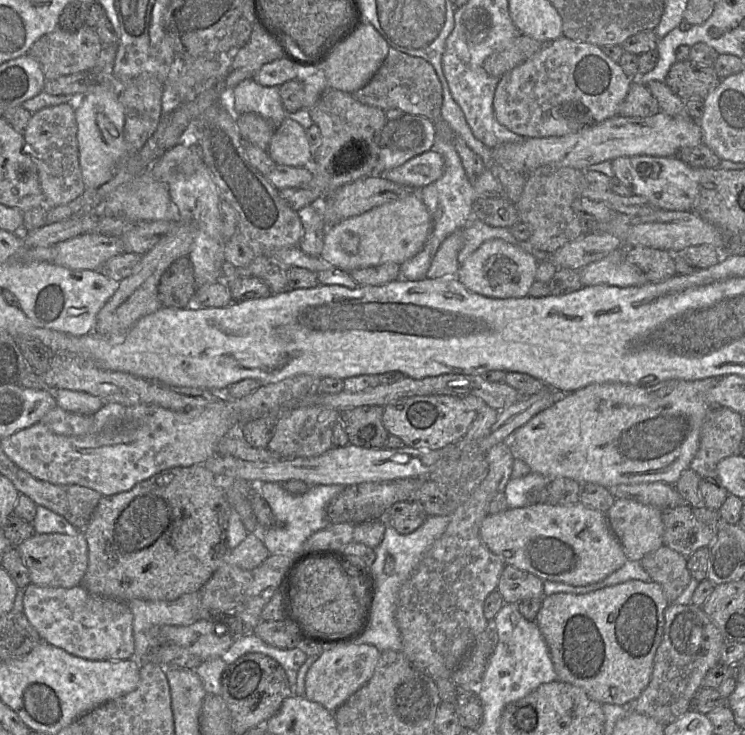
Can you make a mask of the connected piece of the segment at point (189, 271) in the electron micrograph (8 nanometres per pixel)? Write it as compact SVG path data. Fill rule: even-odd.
M190 259L174 261L161 276L158 299L162 306L182 309L195 305L196 283Z

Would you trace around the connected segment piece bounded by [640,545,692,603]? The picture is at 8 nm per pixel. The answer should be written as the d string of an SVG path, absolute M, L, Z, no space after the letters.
M665 545L646 554L640 563L651 581L661 585L669 603L683 593L692 578L687 558Z

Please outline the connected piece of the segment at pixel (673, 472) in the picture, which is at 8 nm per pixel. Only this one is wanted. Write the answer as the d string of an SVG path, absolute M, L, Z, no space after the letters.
M671 379L650 387L590 384L567 393L517 429L508 440L511 452L550 481L570 478L605 488L653 482L674 485L697 453L701 427L711 409L705 393L718 381Z

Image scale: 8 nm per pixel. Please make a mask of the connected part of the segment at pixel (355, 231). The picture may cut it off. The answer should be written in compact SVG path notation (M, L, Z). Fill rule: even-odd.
M418 189L402 199L382 204L327 228L319 257L348 272L387 262L401 265L422 250L431 227L431 215Z

